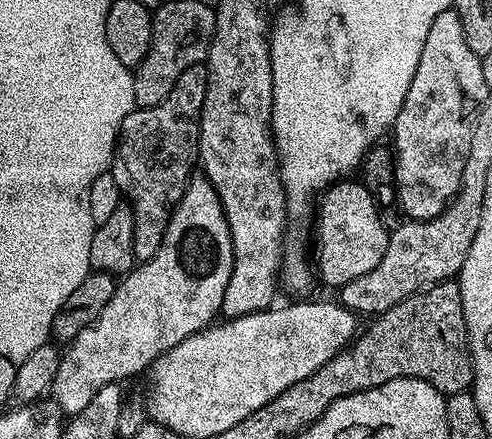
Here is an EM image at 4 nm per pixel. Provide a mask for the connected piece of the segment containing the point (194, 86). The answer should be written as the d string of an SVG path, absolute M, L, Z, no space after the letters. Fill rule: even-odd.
M205 63L191 65L191 69L183 69L183 77L175 81L175 89L159 101L154 107L137 107L123 121L121 131L117 135L117 149L113 152L111 174L119 185L122 196L133 209L135 217L135 257L144 261L159 253L159 245L163 245L163 233L169 231L169 220L179 205L183 193L187 189L195 164L199 156L199 129L201 128L201 110L207 97L207 77L209 69Z

